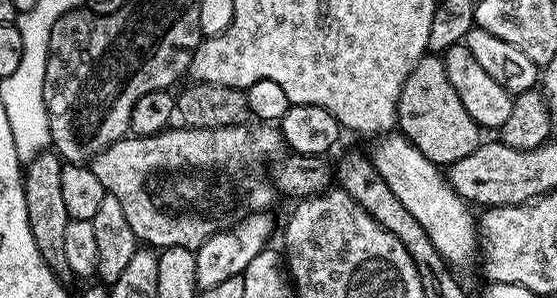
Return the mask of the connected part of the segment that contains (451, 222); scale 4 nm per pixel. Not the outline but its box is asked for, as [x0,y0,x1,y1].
[370,133,478,268]

